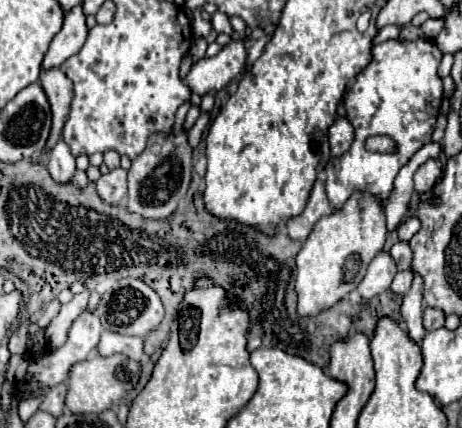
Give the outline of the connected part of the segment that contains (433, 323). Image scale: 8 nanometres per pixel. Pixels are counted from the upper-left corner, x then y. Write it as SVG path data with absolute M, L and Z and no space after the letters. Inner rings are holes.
M426 308L424 310L424 328L430 332L430 330L438 330L444 326L444 312L440 308Z

